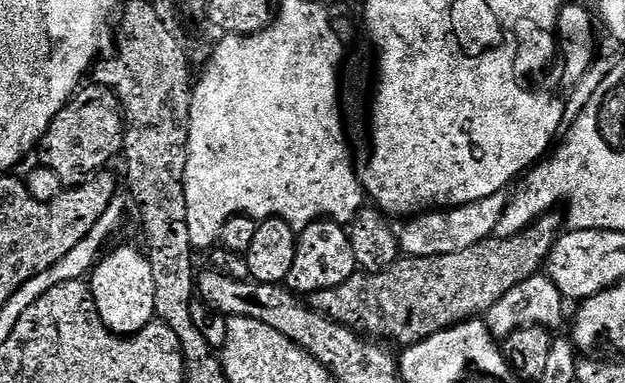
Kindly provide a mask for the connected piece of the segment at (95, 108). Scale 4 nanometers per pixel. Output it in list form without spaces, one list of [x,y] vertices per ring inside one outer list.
[[[85,85],[59,110],[35,147],[39,165],[44,166],[65,187],[83,186],[89,178],[101,173],[112,157],[119,155],[124,141],[122,115],[107,85]]]

